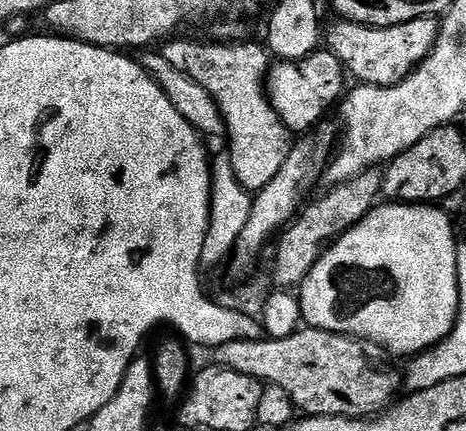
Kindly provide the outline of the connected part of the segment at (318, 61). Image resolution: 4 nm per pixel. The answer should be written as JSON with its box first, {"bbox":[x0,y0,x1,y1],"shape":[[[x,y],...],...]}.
{"bbox":[265,48,345,132],"shape":[[[320,48],[299,62],[276,61],[270,67],[265,83],[267,98],[288,130],[311,132],[322,123],[319,121],[322,120],[323,113],[335,101],[336,105],[344,97],[343,78],[345,79],[345,71],[337,56],[326,48]]]}

